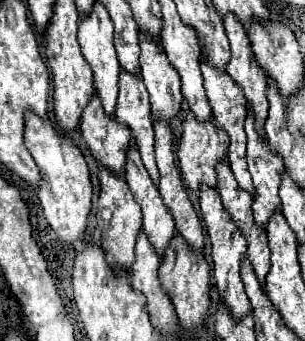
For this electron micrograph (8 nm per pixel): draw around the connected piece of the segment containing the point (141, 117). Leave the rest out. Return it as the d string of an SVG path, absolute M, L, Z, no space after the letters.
M121 67L121 73L119 73L119 99L117 99L115 117L117 117L117 121L129 125L131 135L137 141L141 159L143 159L143 163L145 163L151 179L157 183L159 181L159 169L157 169L155 157L153 157L153 117L151 117L151 107L149 107L149 93L145 91L143 79L137 77L137 75L133 75L133 73L129 73L123 67Z

